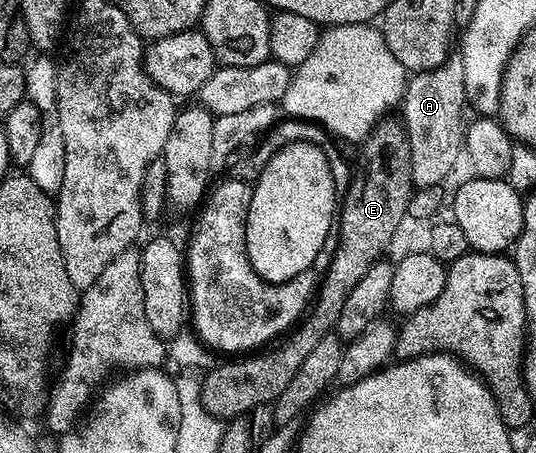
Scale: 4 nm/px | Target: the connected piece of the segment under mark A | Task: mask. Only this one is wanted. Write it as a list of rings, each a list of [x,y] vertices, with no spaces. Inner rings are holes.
[[[458,53],[449,54],[448,58],[431,71],[415,72],[407,80],[404,97],[402,100],[402,122],[404,130],[408,132],[410,141],[410,161],[412,162],[412,182],[417,188],[438,187],[445,181],[444,177],[451,173],[456,167],[456,162],[461,162],[462,150],[464,148],[464,86],[466,85],[466,72],[462,66],[462,57]]]

